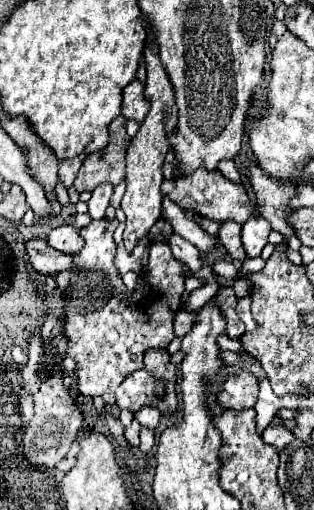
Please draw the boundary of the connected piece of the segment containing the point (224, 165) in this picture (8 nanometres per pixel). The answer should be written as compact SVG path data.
M222 160L220 166L218 166L218 172L220 172L224 178L232 180L232 182L240 182L240 174L238 174L236 164L234 164L232 160Z

